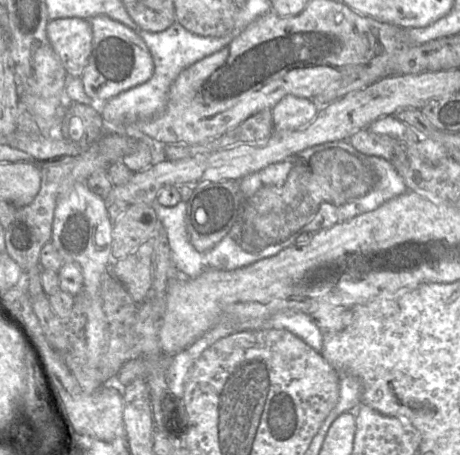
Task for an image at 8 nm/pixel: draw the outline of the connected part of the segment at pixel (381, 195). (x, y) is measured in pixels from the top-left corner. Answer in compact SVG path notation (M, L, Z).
M349 141L327 142L294 153L244 176L240 188L242 203L235 223L219 243L205 252L196 250L189 240L185 201L164 206L155 198L150 204L166 233L173 263L182 278L196 278L207 269L230 271L274 256L297 244L301 231L311 233L331 227L408 191L390 162L359 152Z

